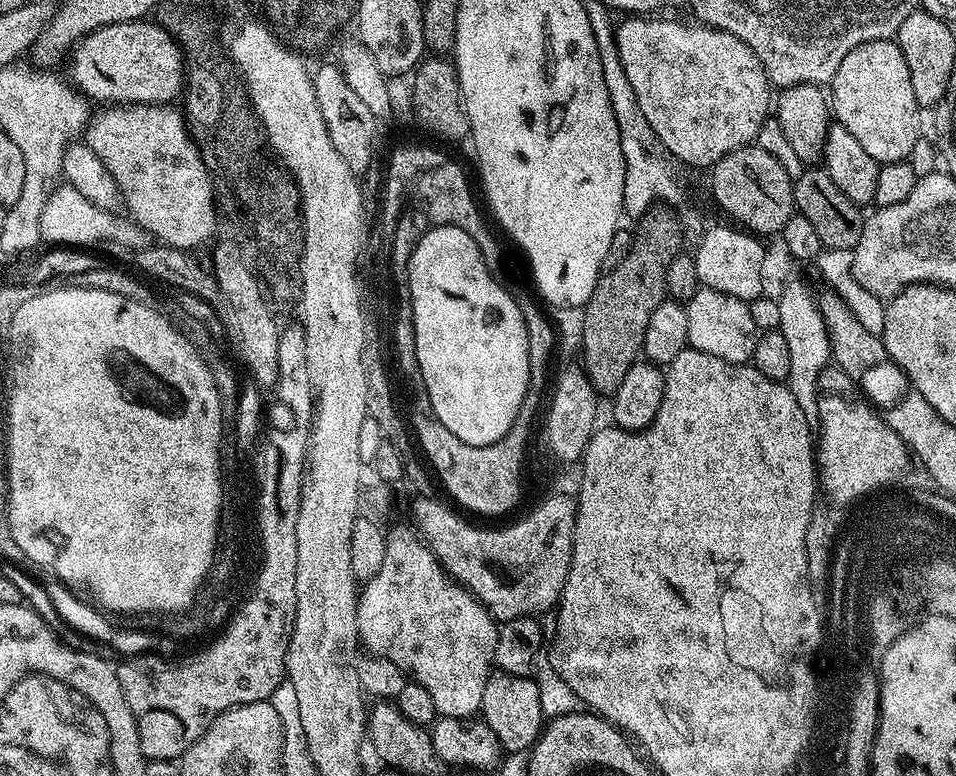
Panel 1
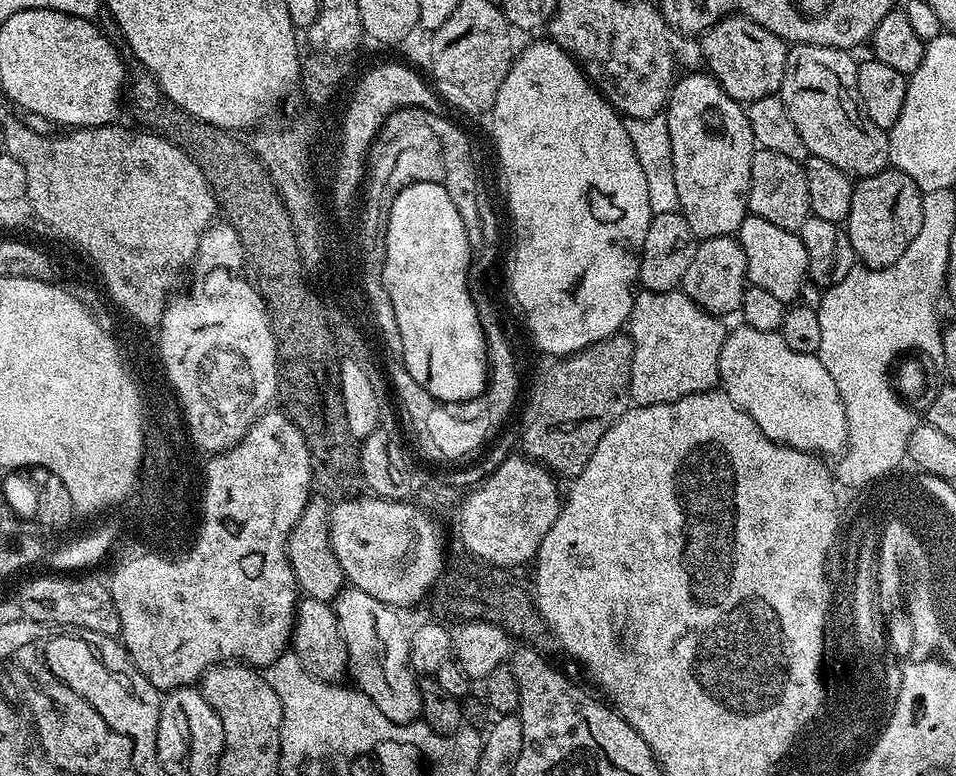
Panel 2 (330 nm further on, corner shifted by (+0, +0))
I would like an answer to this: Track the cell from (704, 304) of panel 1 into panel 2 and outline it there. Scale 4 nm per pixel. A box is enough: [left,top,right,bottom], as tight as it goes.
[720,326,848,455]

